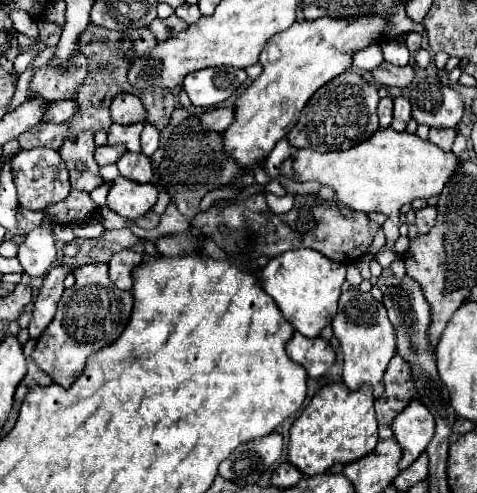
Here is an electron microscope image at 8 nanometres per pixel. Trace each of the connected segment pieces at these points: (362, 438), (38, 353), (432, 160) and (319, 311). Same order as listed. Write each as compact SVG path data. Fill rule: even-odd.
M343 382L329 383L322 387L306 405L302 415L290 427L288 459L304 475L320 475L328 467L342 463L348 465L374 451L378 443L378 423L374 415L372 387L362 385L352 391Z
M106 263L82 265L74 271L74 275L76 283L60 297L56 317L38 337L36 349L32 351L32 361L62 387L70 387L74 379L82 375L88 355L100 351L120 337L132 311L132 293L118 289L108 279Z
M378 129L370 139L354 145L348 151L318 153L310 149L298 149L294 155L296 181L316 179L334 187L340 203L354 211L380 211L388 217L388 227L383 228L387 241L397 241L400 236L400 207L414 199L430 199L440 195L448 179L460 167L460 159L452 151L442 151L430 141L422 141L418 135L406 131Z
M310 249L286 251L274 257L260 271L262 287L284 313L284 317L306 337L318 337L320 331L332 323L338 311L338 299L342 295L342 283L346 281L346 265L334 263L326 255Z

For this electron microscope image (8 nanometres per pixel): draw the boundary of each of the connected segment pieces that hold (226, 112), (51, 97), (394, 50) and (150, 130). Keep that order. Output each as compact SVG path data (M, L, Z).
M214 107L210 111L206 111L204 115L200 115L200 127L204 131L218 131L222 133L234 119L234 111L232 107Z
M78 53L78 59L74 59L74 67L58 79L58 75L50 75L50 67L42 67L34 73L34 79L30 83L30 91L42 91L42 97L50 102L60 100L72 100L84 79L88 75L88 59Z
M386 41L386 43L382 43L382 53L384 53L384 59L390 61L392 65L408 65L410 63L410 53L404 43Z
M146 123L142 131L142 153L150 157L158 149L158 139L160 139L160 131L152 123Z

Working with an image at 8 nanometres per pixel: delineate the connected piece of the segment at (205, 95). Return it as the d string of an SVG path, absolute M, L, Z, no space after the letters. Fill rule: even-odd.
M206 67L206 69L200 69L200 71L194 71L194 73L186 75L184 81L182 81L182 89L188 93L192 105L196 105L196 107L214 107L214 105L220 105L222 101L226 101L244 81L246 81L244 69Z

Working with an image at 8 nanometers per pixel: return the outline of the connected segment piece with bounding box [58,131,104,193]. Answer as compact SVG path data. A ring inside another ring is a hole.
M78 133L72 135L74 139L66 139L64 145L58 149L62 159L66 159L66 165L70 167L70 179L72 187L80 191L92 191L98 185L104 183L100 177L98 165L94 163L94 135L88 133Z

